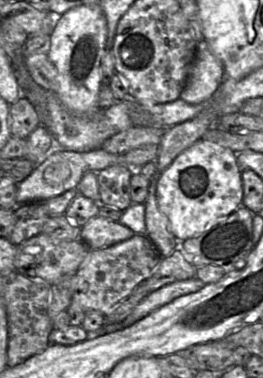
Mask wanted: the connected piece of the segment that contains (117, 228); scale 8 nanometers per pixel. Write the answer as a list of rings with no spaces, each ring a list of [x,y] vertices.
[[[97,215],[81,226],[80,239],[88,249],[100,249],[127,240],[134,235],[130,228],[118,221]]]

